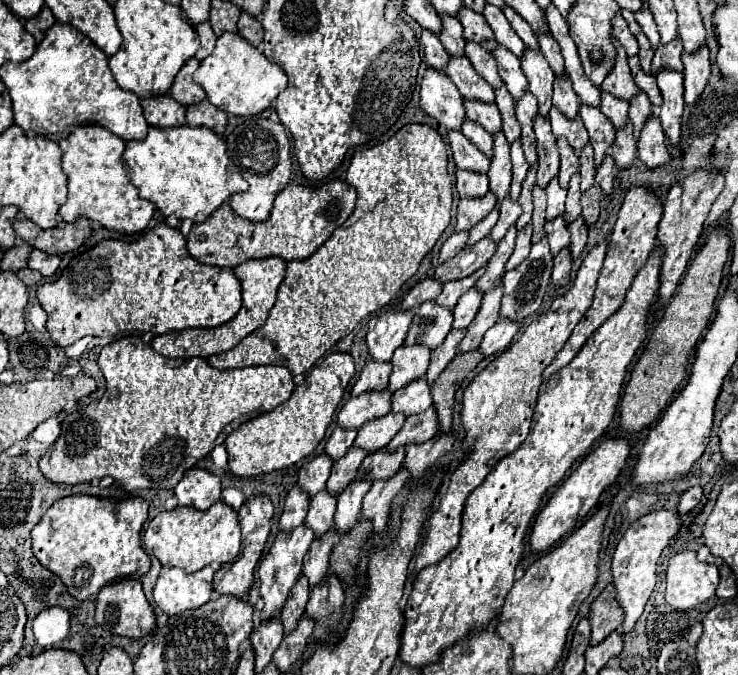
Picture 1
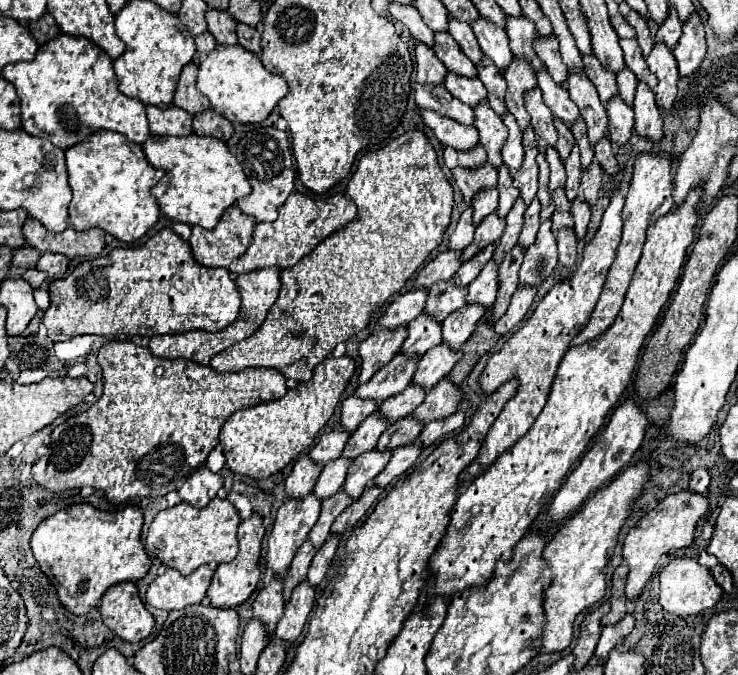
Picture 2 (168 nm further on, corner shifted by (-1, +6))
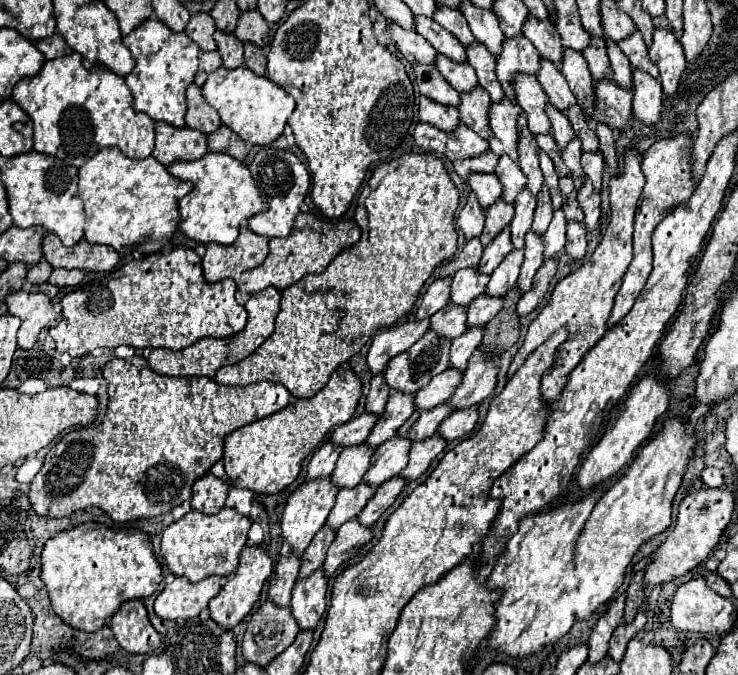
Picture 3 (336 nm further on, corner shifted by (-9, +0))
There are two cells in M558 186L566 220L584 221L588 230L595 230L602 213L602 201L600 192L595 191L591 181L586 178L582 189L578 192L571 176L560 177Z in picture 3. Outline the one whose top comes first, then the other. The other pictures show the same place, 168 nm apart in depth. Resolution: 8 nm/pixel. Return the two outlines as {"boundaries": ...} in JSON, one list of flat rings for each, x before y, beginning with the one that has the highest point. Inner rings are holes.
{"boundaries":[[[571,176,560,177,558,186,561,191,562,210,566,220,584,221,584,212,577,201,578,192,574,187]],[[586,178,581,190,578,191,577,201,584,212,584,223,588,230,595,230,602,213,600,192,595,191,591,181]]]}

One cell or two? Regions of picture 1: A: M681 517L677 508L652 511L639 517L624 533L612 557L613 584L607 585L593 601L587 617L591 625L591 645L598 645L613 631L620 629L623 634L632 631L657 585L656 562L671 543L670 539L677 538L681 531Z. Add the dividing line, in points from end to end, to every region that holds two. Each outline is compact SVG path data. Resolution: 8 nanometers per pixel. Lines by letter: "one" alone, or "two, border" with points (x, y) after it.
A: two, border (613, 583), (616, 600), (624, 614), (620, 628)

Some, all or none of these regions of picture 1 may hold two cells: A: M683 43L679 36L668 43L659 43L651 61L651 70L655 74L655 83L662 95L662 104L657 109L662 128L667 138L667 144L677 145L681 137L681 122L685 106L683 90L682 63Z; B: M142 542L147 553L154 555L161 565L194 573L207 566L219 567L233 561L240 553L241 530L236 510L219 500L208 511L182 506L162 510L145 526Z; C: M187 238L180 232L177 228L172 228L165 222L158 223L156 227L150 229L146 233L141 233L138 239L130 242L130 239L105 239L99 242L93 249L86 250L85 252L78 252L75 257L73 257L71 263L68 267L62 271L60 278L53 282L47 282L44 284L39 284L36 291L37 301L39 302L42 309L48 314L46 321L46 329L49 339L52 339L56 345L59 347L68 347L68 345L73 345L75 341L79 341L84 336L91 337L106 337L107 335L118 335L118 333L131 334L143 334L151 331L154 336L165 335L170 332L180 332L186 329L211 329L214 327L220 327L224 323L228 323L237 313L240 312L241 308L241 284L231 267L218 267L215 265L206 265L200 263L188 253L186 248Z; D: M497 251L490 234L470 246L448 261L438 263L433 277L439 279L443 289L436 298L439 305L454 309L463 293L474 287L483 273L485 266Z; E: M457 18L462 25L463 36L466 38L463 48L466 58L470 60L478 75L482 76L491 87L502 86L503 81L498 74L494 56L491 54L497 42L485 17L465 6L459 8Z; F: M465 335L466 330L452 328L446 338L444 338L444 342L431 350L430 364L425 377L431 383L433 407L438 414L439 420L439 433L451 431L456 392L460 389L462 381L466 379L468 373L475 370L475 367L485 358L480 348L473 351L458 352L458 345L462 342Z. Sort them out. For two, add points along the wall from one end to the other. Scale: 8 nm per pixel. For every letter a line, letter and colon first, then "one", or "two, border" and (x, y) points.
A: two, border (654, 72), (662, 67), (672, 68), (680, 72)
B: one
C: one
D: two, border (484, 267), (482, 266), (461, 278), (442, 283)
E: two, border (466, 40), (473, 40), (490, 52)
F: two, border (458, 352), (445, 368), (431, 384)

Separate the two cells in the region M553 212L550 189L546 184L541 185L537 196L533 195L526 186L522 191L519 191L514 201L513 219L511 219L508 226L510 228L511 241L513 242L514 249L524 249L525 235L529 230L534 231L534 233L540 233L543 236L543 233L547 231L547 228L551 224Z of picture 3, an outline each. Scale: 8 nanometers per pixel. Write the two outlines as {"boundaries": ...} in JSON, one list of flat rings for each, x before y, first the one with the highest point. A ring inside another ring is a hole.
{"boundaries":[[[546,184,541,185,536,197,538,197,538,200,534,212,532,231,540,233,543,236,543,233,547,231,547,228,551,224,554,212,549,187]],[[526,186,517,194,514,201,513,219,508,226,514,249,524,249,525,247,525,235,532,230,537,200,538,197,533,195]]]}

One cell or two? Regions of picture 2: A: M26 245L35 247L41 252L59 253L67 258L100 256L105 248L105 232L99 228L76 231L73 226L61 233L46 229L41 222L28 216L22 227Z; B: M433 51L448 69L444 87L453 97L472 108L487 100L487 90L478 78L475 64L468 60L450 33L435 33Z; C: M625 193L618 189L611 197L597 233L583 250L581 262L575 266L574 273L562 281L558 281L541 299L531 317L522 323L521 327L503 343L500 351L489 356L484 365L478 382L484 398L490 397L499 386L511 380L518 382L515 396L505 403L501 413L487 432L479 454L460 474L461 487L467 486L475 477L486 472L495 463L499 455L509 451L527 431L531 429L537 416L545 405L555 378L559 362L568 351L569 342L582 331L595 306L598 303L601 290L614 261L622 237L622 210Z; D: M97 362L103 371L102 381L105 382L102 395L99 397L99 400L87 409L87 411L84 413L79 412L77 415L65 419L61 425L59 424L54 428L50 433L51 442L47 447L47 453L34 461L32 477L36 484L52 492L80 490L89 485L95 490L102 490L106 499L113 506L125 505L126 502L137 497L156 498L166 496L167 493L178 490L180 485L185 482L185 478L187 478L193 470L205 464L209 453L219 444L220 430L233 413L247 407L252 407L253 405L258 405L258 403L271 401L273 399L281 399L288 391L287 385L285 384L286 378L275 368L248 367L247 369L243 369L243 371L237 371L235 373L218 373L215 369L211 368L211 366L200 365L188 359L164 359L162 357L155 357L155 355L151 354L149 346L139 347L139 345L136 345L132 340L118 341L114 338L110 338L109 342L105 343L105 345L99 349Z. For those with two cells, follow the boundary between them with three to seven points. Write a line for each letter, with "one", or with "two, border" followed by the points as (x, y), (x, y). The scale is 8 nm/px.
A: one
B: two, border (448, 72), (454, 72), (458, 76), (477, 78)
C: one
D: one

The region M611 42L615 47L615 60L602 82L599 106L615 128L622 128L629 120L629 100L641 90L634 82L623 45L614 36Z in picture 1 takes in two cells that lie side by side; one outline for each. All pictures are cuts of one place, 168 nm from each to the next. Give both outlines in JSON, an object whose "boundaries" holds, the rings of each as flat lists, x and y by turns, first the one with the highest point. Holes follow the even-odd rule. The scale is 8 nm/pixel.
{"boundaries":[[[611,36,611,42,615,47,615,60,610,73,605,76,604,82,602,82,601,91,607,91,629,101,641,90,634,82,623,45,614,36]],[[601,91,599,106,603,115,606,115,615,128,622,128,628,122,629,101,626,99,621,99,607,91]]]}

